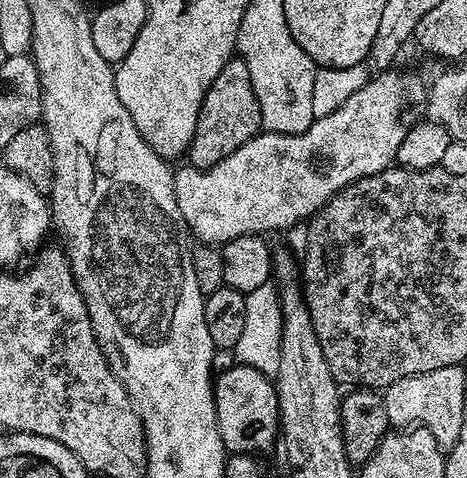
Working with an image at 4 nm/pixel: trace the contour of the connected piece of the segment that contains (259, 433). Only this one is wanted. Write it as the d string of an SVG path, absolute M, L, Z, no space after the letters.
M239 362L233 363L233 368L228 368L224 373L217 375L214 380L212 393L216 407L216 425L225 449L232 454L261 454L268 452L272 447L277 447L280 436L280 403L276 393L275 383L258 370Z

